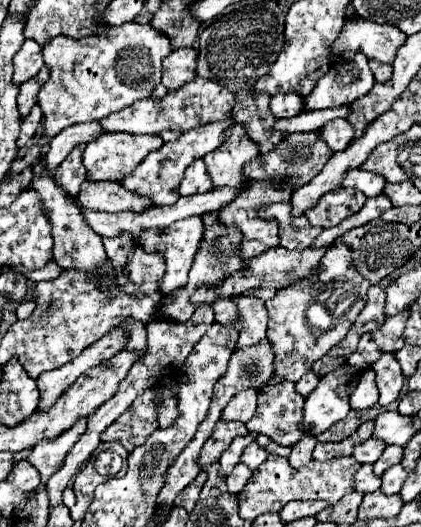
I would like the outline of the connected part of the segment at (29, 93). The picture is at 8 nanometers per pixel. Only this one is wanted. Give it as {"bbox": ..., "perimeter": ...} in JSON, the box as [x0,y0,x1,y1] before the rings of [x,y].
{"bbox":[17,67,49,117],"perimeter":[[[43,67],[37,77],[29,79],[29,81],[25,81],[25,83],[21,85],[21,91],[19,91],[19,97],[17,97],[17,107],[19,107],[19,115],[21,115],[21,117],[25,117],[25,115],[33,109],[35,97],[37,97],[37,93],[39,93],[41,85],[45,85],[47,79],[49,79],[49,67]]]}

